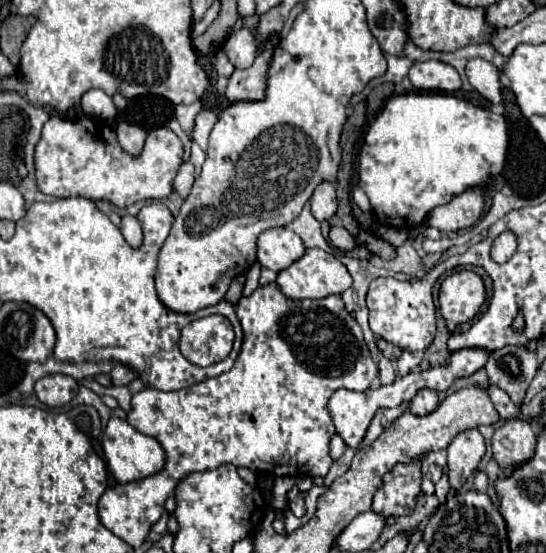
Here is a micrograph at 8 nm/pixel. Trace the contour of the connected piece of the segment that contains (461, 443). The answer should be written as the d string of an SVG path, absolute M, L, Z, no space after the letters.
M469 429L459 433L449 451L449 483L453 489L459 489L477 469L481 457L485 455L485 441L477 429Z

